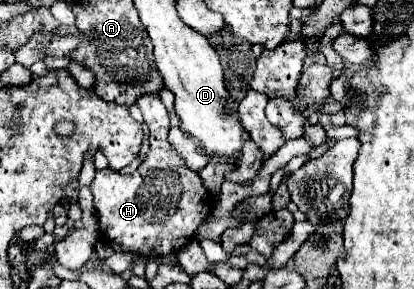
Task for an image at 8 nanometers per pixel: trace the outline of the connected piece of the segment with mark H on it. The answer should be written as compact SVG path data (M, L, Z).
M144 94L136 104L150 128L148 158L128 176L114 174L110 168L96 170L90 188L94 192L94 210L100 232L128 252L158 258L178 252L192 240L198 226L210 216L212 198L202 186L200 176L194 170L188 170L184 160L168 144L166 136L170 130L170 118L160 96Z

